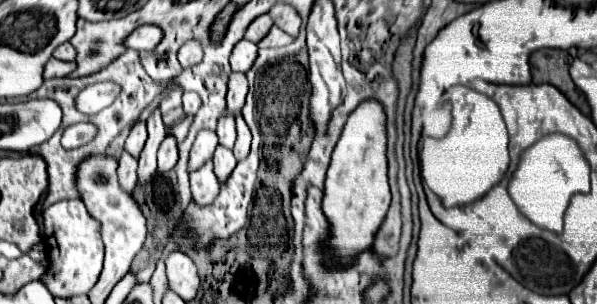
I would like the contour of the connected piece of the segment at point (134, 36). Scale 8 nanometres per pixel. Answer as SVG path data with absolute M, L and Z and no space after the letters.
M142 25L124 39L124 47L134 49L134 51L138 51L138 49L152 51L160 43L160 39L162 39L162 31L158 27Z

